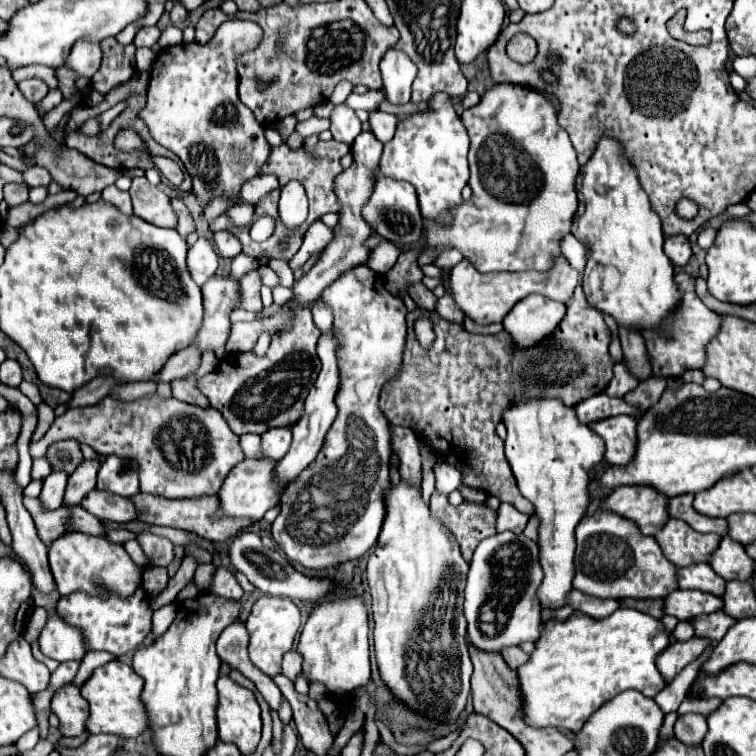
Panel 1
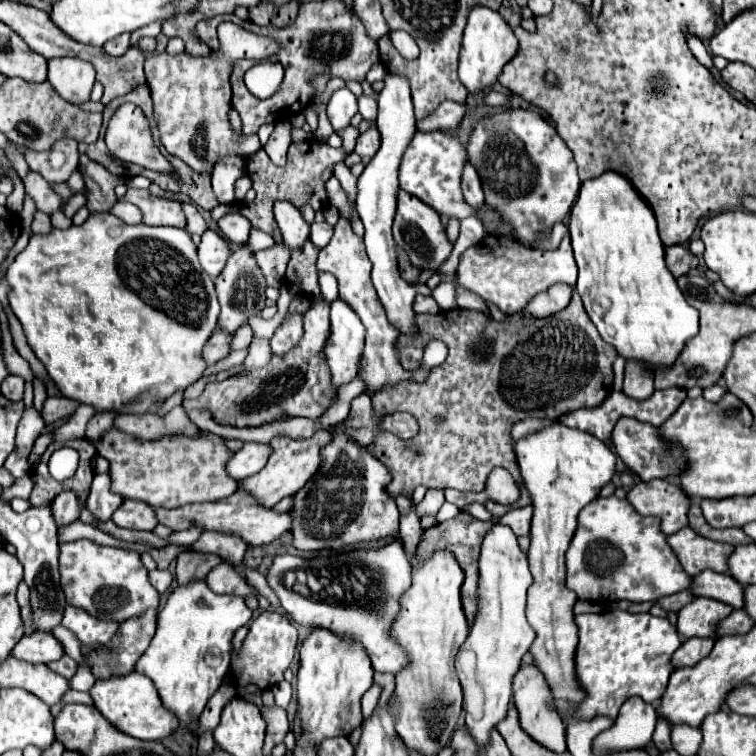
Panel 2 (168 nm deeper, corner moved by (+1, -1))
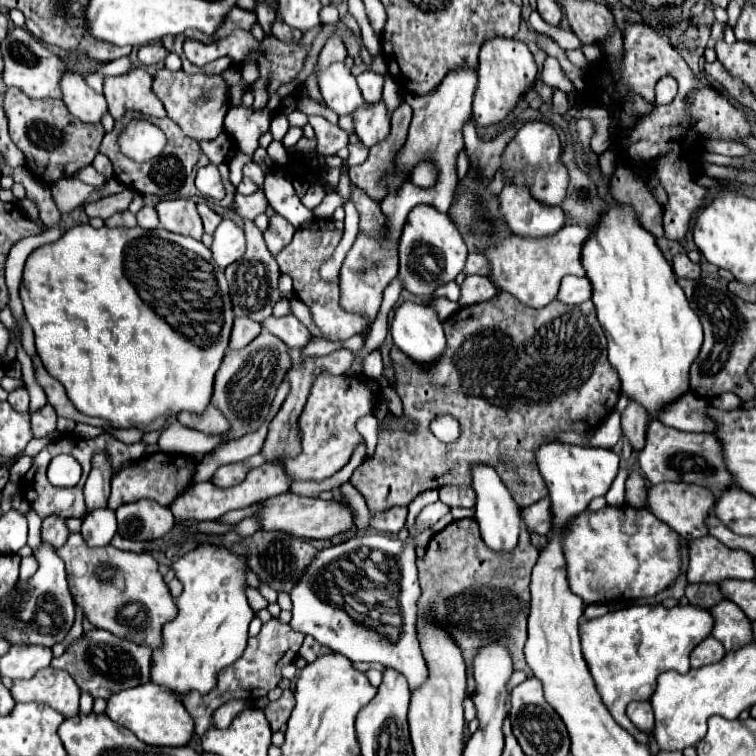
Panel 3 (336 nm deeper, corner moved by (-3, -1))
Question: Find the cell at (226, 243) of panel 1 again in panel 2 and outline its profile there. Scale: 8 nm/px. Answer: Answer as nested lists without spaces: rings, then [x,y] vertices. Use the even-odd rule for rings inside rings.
[[[232,211],[228,215],[224,215],[218,221],[220,233],[236,247],[244,245],[248,241],[248,233],[250,233],[250,221],[242,215],[238,215],[238,211]]]

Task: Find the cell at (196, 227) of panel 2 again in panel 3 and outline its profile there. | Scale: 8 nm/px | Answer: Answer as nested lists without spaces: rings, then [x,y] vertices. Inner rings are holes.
[[[204,201],[202,203],[198,203],[198,213],[200,213],[200,217],[202,217],[202,221],[204,221],[204,229],[206,229],[206,233],[214,233],[214,229],[218,227],[218,223],[222,221],[222,217],[216,213],[216,211],[212,211]]]

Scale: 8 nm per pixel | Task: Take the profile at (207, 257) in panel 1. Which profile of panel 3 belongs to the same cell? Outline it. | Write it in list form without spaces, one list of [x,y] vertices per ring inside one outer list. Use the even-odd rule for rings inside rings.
[[[222,219],[214,233],[214,243],[210,247],[214,261],[226,269],[230,263],[238,261],[246,251],[246,239],[244,229],[238,227],[232,219]]]

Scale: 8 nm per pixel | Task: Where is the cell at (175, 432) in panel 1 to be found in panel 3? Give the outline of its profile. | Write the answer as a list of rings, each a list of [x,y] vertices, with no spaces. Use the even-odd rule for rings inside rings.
[[[154,453],[150,457],[140,459],[136,465],[124,471],[118,471],[112,477],[112,493],[108,499],[108,507],[116,511],[120,505],[134,503],[140,499],[156,499],[160,505],[170,505],[182,491],[186,491],[192,485],[192,475],[194,475],[194,465],[184,457],[178,457],[178,459],[184,465],[180,469],[178,469],[178,463],[174,463],[174,459],[170,457],[170,453]]]

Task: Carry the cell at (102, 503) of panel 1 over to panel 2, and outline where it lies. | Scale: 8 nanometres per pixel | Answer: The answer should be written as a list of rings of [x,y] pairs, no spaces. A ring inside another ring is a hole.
[[[124,499],[122,505],[114,511],[112,521],[118,527],[138,529],[138,531],[152,531],[158,521],[154,519],[154,507],[136,499]]]

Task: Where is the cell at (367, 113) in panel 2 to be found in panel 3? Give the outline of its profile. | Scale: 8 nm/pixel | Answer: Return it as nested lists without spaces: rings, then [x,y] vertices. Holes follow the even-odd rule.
[[[368,69],[368,71],[362,71],[356,79],[358,79],[358,87],[364,95],[364,101],[376,103],[382,97],[382,87],[384,87],[382,73],[374,73],[372,69]]]

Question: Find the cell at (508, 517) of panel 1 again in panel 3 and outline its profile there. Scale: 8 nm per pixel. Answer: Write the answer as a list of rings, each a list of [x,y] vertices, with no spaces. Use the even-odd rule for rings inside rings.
[[[544,497],[538,503],[526,507],[520,511],[524,525],[538,533],[538,535],[548,535],[552,531],[552,511],[550,511],[550,499]]]

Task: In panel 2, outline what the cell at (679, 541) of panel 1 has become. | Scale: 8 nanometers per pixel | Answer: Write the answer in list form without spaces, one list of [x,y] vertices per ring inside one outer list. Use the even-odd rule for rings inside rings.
[[[682,527],[678,533],[670,535],[668,545],[672,547],[682,569],[690,577],[698,575],[704,569],[726,573],[728,571],[726,559],[730,551],[734,551],[732,545],[704,539],[698,533],[694,533],[690,527]]]

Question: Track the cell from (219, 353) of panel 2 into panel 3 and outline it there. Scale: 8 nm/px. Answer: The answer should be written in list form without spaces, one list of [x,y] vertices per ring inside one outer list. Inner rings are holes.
[[[238,317],[234,321],[234,329],[232,329],[232,337],[230,337],[230,349],[246,347],[260,331],[262,331],[260,323],[246,319],[246,317]]]

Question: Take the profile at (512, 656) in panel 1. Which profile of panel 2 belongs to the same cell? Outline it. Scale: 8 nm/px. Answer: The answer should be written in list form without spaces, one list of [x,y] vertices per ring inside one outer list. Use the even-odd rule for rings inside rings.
[[[534,663],[520,667],[518,673],[514,675],[512,691],[514,691],[514,703],[518,707],[520,723],[522,723],[524,731],[534,741],[550,747],[550,751],[564,753],[566,751],[566,725],[560,719],[560,715],[550,707],[550,703],[552,703],[552,691],[550,691],[546,679],[542,677],[542,671],[538,667],[534,667]]]

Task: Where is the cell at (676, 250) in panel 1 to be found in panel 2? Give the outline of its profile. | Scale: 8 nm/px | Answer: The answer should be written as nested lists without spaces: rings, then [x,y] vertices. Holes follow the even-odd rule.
[[[684,245],[666,247],[666,265],[674,277],[680,277],[698,265],[698,259]]]

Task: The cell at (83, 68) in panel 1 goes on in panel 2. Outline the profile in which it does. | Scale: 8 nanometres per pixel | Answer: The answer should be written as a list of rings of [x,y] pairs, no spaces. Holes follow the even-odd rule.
[[[76,57],[48,59],[48,81],[68,103],[88,101],[94,85],[94,67]]]

